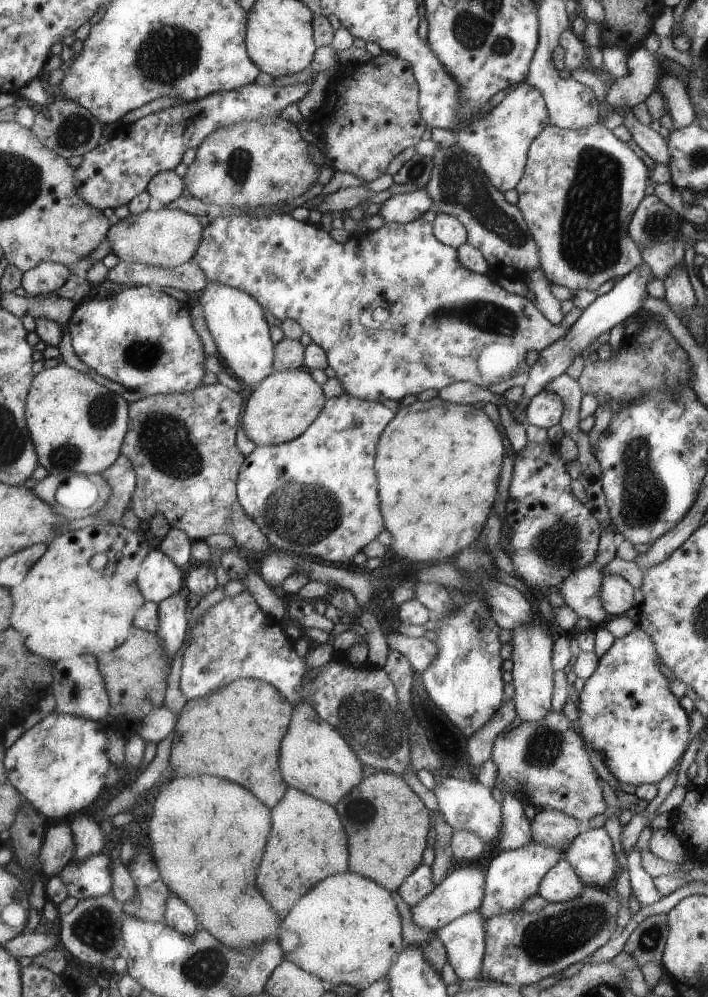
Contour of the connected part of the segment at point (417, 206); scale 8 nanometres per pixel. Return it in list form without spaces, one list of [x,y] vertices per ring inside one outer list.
[[[424,189],[415,190],[407,194],[391,196],[379,204],[378,216],[384,223],[409,223],[419,219],[428,210],[432,209],[432,198]]]

